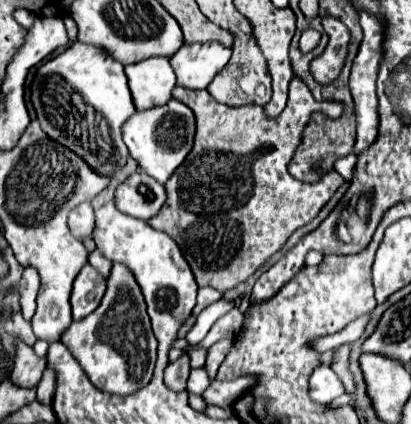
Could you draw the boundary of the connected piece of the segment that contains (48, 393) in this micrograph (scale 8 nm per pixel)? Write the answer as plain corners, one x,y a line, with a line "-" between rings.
46,367
44,373
42,373
42,379
38,383
38,401
44,403
44,405
52,405
52,397
54,397
54,391
56,391
54,375
56,373
50,367

